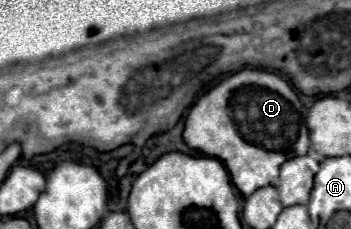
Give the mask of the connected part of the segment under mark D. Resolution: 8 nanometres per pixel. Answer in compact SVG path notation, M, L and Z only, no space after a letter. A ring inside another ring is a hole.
M244 68L196 100L186 116L182 136L190 148L222 160L234 186L248 196L262 186L278 186L278 168L288 158L308 152L304 114L302 102L284 78L274 72Z

